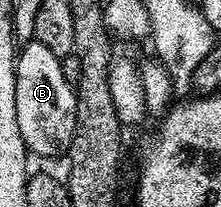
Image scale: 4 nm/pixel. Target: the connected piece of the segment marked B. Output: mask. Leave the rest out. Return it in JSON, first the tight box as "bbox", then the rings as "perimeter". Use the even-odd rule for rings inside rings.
{"bbox":[16,40,76,158],"perimeter":[[[35,40],[24,44],[16,59],[16,119],[18,132],[25,147],[35,157],[37,154],[40,158],[56,158],[59,154],[67,155],[71,151],[76,135],[76,92],[73,83],[64,72],[62,59],[50,52],[46,44]]]}

